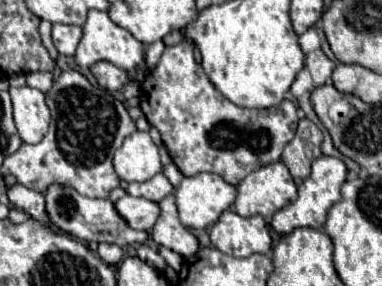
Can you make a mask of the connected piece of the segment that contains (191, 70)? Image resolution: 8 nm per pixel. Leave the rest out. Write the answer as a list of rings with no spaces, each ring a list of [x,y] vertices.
[[[181,41],[179,45],[165,47],[161,61],[141,85],[139,101],[141,101],[141,111],[145,113],[147,121],[159,129],[161,139],[181,173],[185,171],[187,177],[193,177],[197,173],[209,171],[223,177],[231,185],[239,185],[251,171],[261,169],[273,161],[279,161],[283,147],[295,135],[299,121],[297,107],[291,101],[283,101],[277,109],[245,109],[231,103],[215,89],[215,85],[205,75],[203,67],[195,61],[195,45],[189,41]]]

